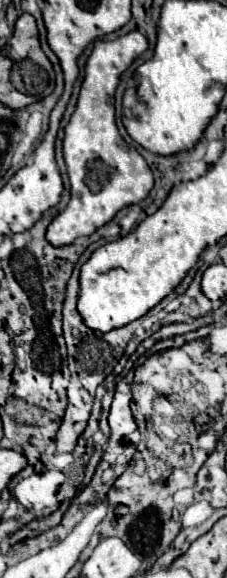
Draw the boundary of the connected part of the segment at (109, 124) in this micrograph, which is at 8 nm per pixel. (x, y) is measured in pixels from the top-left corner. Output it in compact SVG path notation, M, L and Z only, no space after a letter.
M128 32L110 42L96 42L86 62L86 78L78 96L76 110L64 130L64 160L68 166L72 198L62 214L58 214L46 232L52 246L72 244L78 236L90 236L100 226L110 222L118 210L130 204L138 204L148 196L154 186L152 170L146 160L130 148L118 128L114 116L114 104L106 94L114 94L122 72L148 48L148 40L140 32Z

